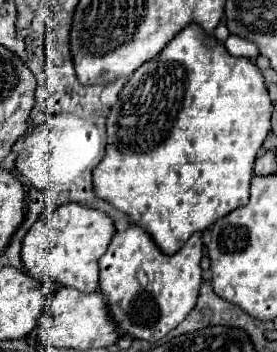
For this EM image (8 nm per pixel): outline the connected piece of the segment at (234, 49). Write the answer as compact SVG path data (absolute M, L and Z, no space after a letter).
M229 35L229 39L225 41L225 47L235 57L249 57L253 61L259 57L259 49L253 45L253 41L243 41L237 35Z

